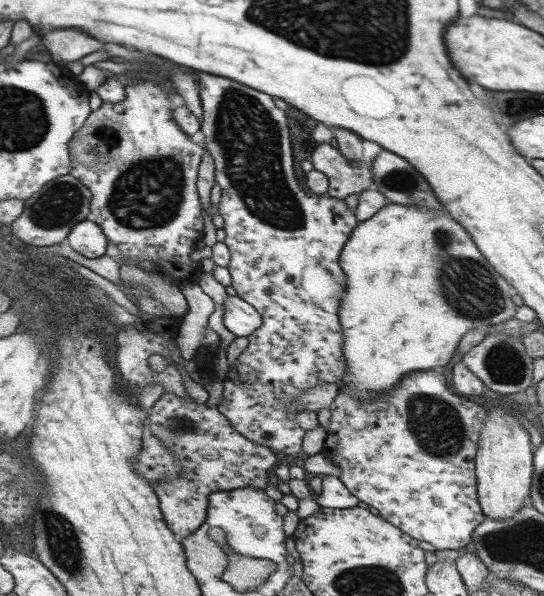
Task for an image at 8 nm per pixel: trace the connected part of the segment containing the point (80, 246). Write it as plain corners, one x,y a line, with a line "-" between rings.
93,219
79,223
70,234
68,241
76,251
90,259
98,259
108,253
110,238
104,228

